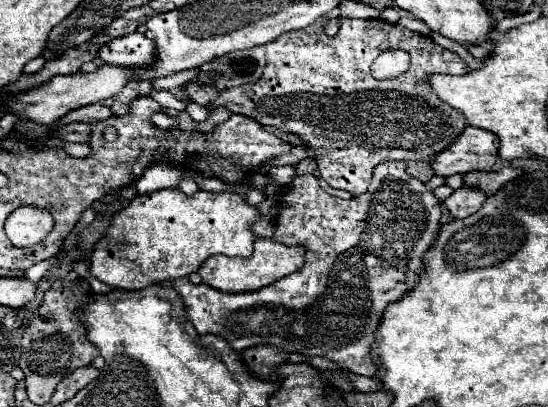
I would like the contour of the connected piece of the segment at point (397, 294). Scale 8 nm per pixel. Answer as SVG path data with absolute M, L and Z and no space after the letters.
M382 163L376 167L370 189L350 201L328 195L314 175L300 175L292 181L292 185L286 187L280 201L280 213L274 221L274 239L278 243L306 247L306 263L300 271L282 277L260 291L236 295L214 291L204 283L194 285L188 281L188 277L162 285L178 291L186 313L200 335L222 335L238 353L254 345L276 345L288 353L328 357L356 375L374 377L378 367L372 361L370 345L374 343L374 333L380 325L382 313L390 303L400 301L416 287L418 275L424 269L422 259L436 241L440 229L438 221L440 201L424 183L418 183L418 179L412 179L404 171L404 163Z

